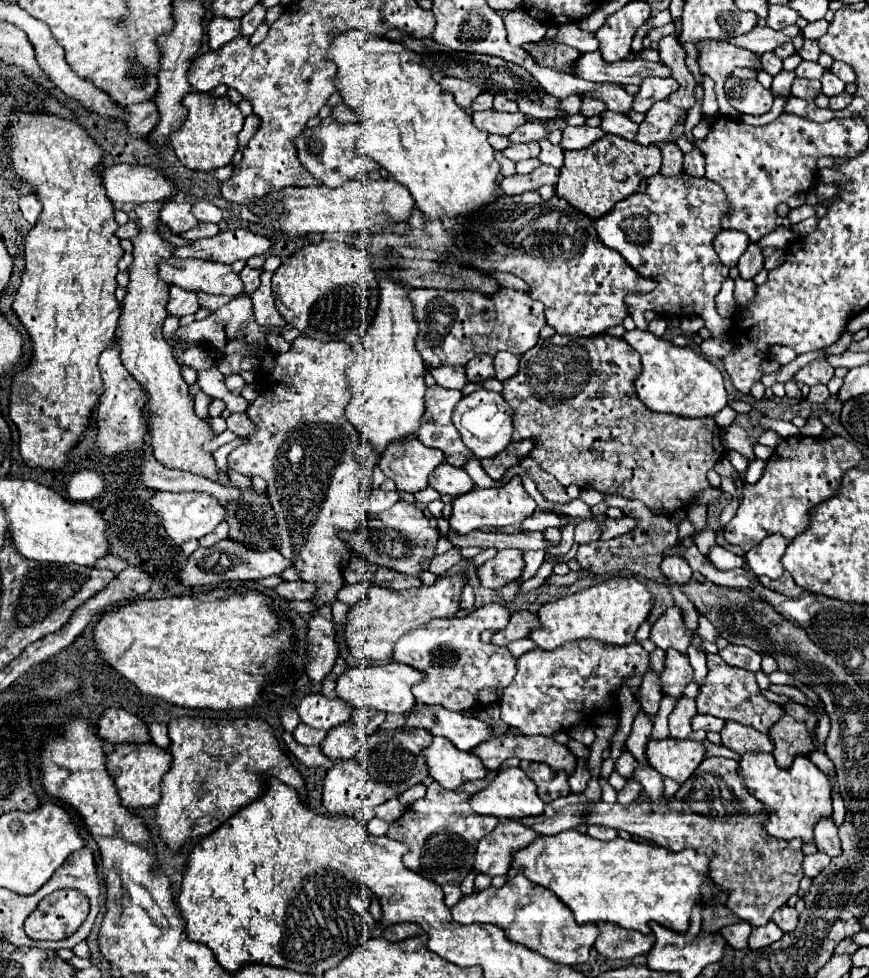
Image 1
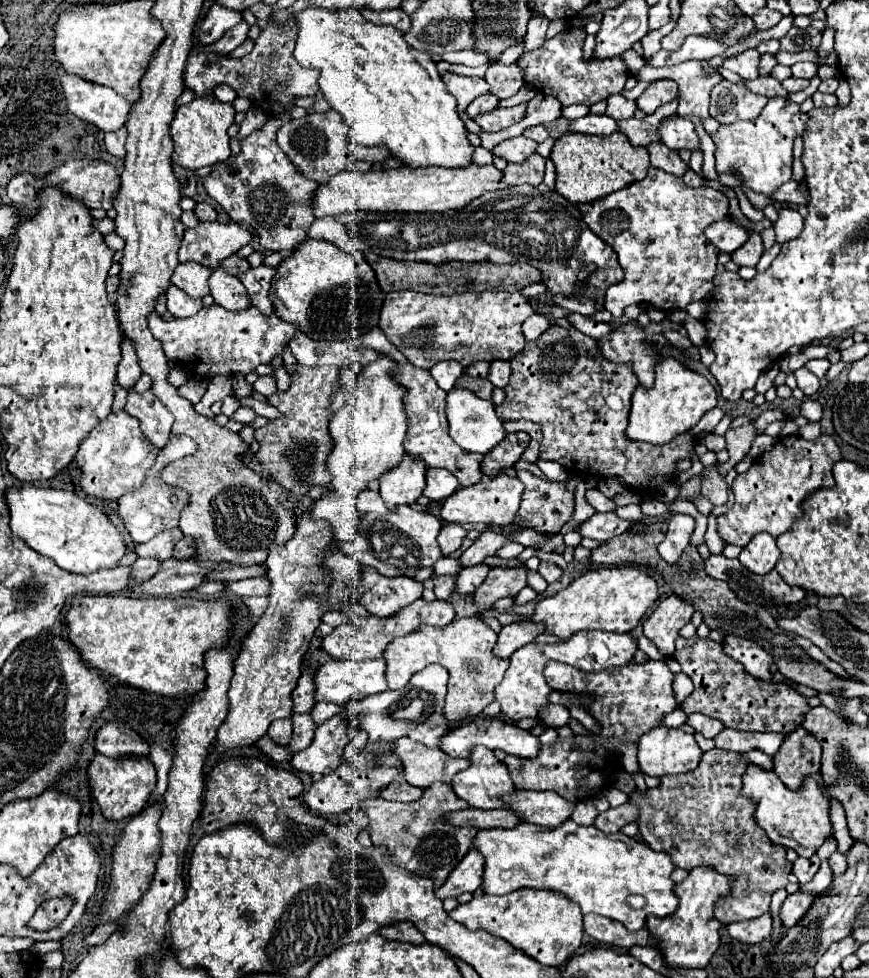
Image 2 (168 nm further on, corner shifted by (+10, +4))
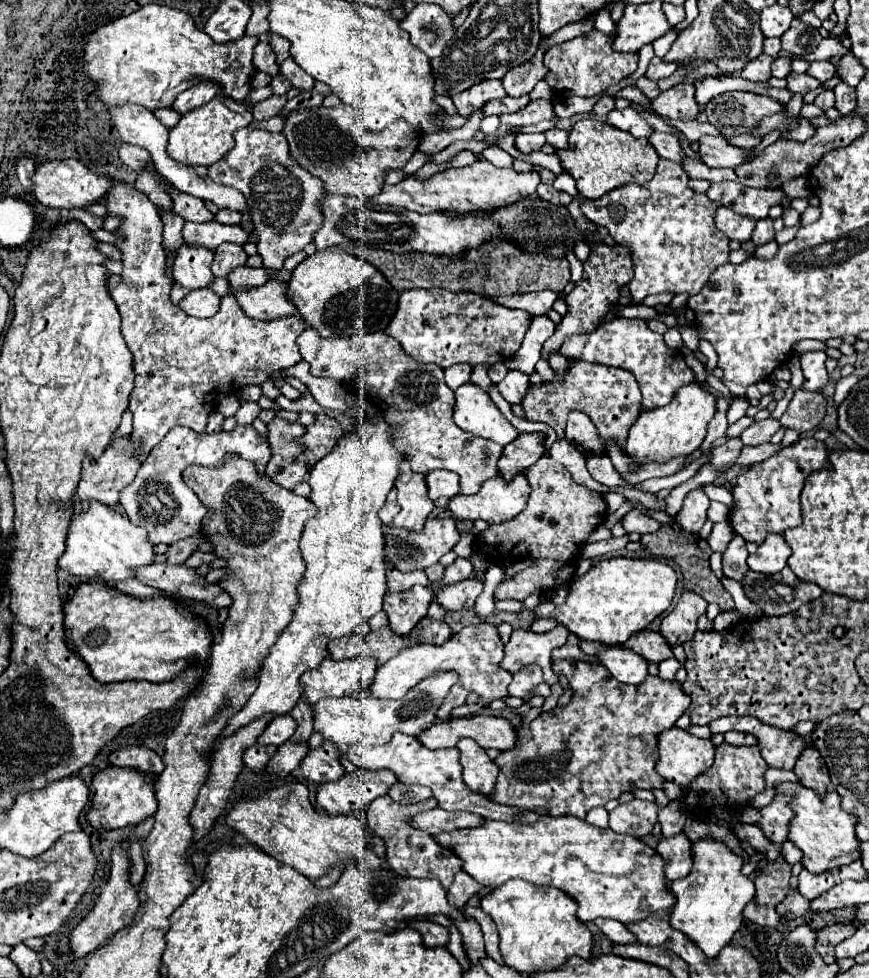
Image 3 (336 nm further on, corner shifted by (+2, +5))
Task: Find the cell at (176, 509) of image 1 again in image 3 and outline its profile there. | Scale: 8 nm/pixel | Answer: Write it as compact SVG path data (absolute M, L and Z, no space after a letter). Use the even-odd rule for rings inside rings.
M236 425L230 433L220 431L214 435L196 433L186 427L174 427L150 453L150 457L138 469L136 479L122 491L120 505L124 507L128 519L140 527L148 529L148 539L158 545L172 545L180 539L200 535L202 519L206 515L206 505L198 499L198 495L182 481L182 471L194 463L206 467L220 467L226 455L240 455L256 465L256 469L264 475L264 469L272 457L272 449L268 439L260 437L252 425Z

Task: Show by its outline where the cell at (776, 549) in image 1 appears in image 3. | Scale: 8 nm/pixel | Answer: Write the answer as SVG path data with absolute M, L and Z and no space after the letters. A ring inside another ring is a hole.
M770 533L756 553L748 555L748 567L750 571L758 571L758 573L768 573L768 575L778 573L786 567L790 553L792 551L784 541L784 537Z

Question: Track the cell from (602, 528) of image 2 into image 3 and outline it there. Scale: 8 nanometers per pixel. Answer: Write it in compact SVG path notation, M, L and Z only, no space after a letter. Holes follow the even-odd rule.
M632 509L624 519L622 525L626 529L626 533L654 533L660 529L660 523L656 519L652 519L650 515L642 513L640 509Z

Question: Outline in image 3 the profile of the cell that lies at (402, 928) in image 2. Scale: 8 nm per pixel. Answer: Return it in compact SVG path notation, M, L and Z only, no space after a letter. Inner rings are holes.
M412 921L408 925L422 933L426 947L446 947L448 945L448 929L442 925L432 923L432 921Z

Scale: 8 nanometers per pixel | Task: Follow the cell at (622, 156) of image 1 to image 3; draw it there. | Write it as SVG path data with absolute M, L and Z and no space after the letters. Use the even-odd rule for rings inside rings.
M596 119L578 121L570 131L570 147L558 151L558 157L564 169L574 177L582 197L602 197L628 183L648 183L654 177L660 159L646 139L636 139L630 133Z

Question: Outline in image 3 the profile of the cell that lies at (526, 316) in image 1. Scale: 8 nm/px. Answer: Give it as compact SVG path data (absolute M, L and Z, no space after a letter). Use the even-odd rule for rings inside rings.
M408 289L400 295L398 311L386 333L394 337L404 353L418 363L436 363L442 369L456 363L496 363L510 359L522 345L532 315L506 309L476 293L452 293L448 289Z

